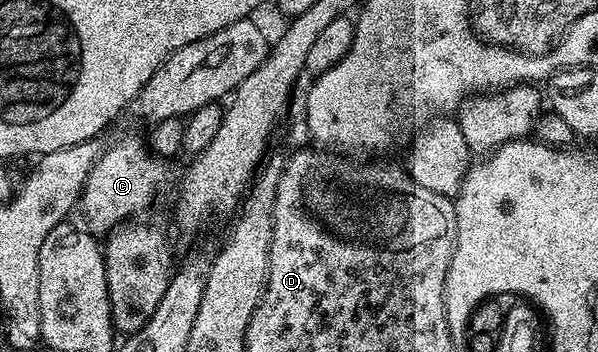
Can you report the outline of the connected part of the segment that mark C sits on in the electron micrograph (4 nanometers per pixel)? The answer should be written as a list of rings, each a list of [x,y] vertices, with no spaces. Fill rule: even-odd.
[[[123,136],[104,147],[95,159],[89,176],[83,183],[81,209],[86,227],[95,234],[106,234],[128,218],[135,218],[155,200],[159,187],[167,180],[167,168],[162,159],[151,151],[144,137]]]

